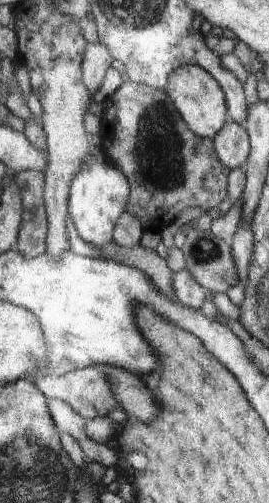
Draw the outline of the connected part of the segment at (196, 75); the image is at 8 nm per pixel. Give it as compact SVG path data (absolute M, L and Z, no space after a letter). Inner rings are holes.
M185 64L175 69L167 83L167 95L171 96L171 101L175 104L179 115L182 115L187 127L195 132L195 135L205 137L205 139L212 140L229 118L226 94L222 86L210 72L199 65Z

